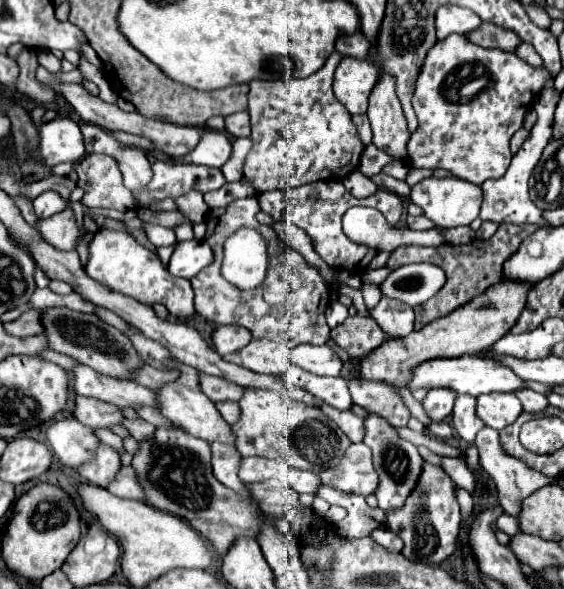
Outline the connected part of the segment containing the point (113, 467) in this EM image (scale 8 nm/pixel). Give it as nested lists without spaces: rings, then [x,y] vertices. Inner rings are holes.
[[[99,442],[97,456],[93,456],[93,460],[89,460],[89,464],[81,464],[81,468],[77,468],[77,472],[81,478],[85,478],[97,486],[105,486],[119,468],[121,468],[119,454],[111,446]]]

